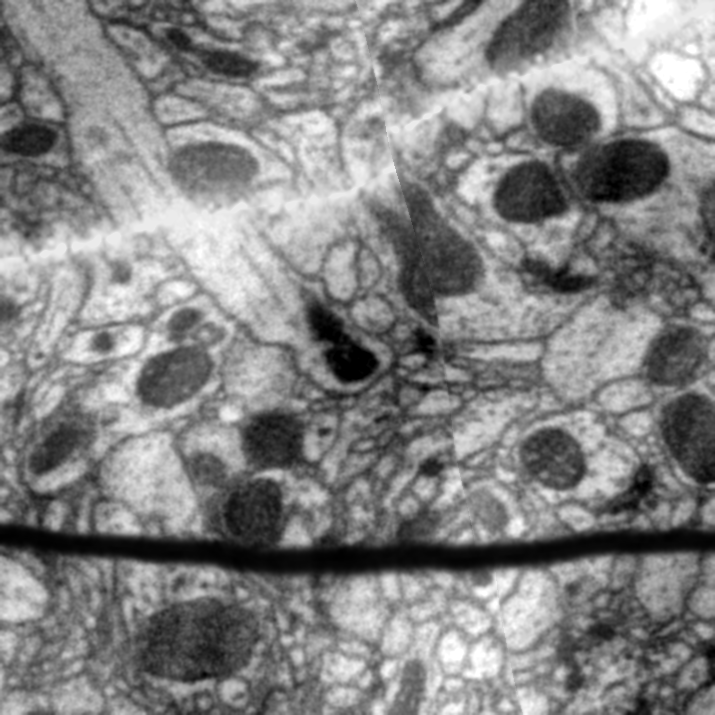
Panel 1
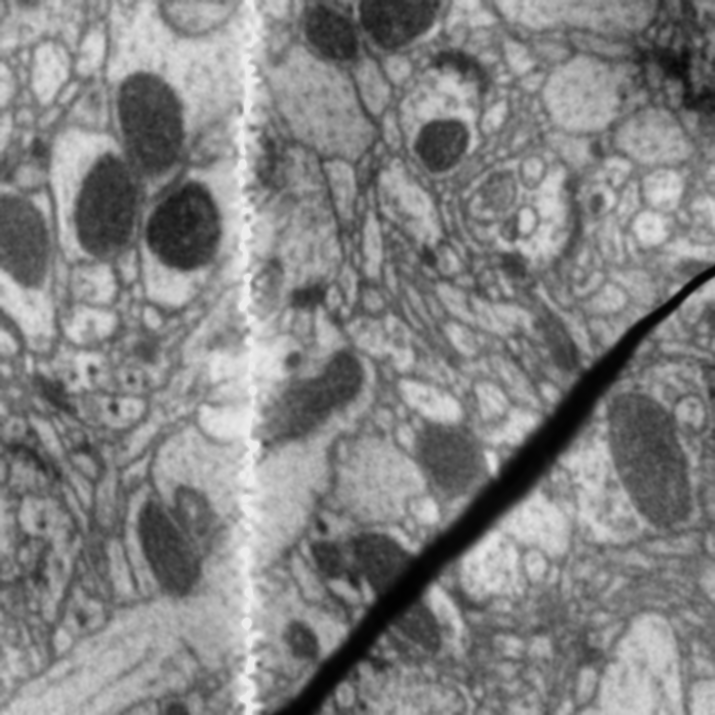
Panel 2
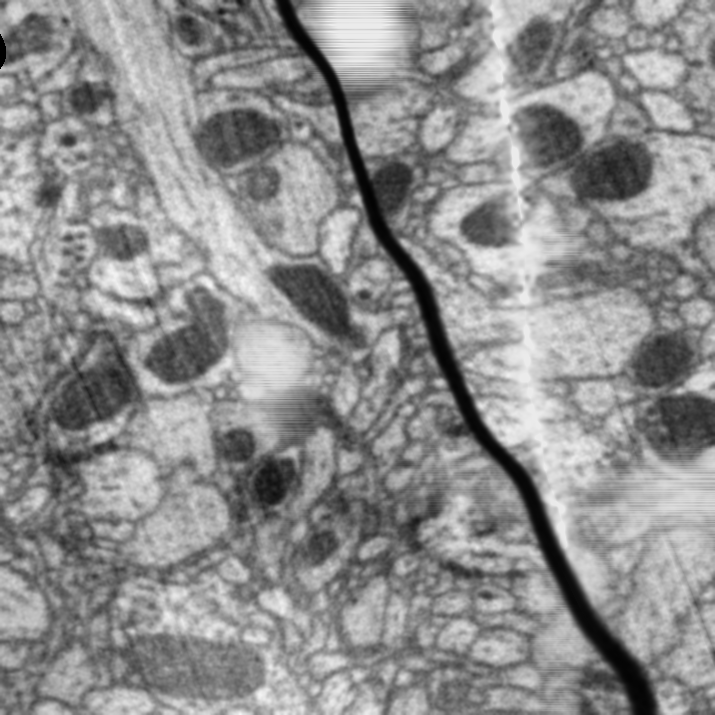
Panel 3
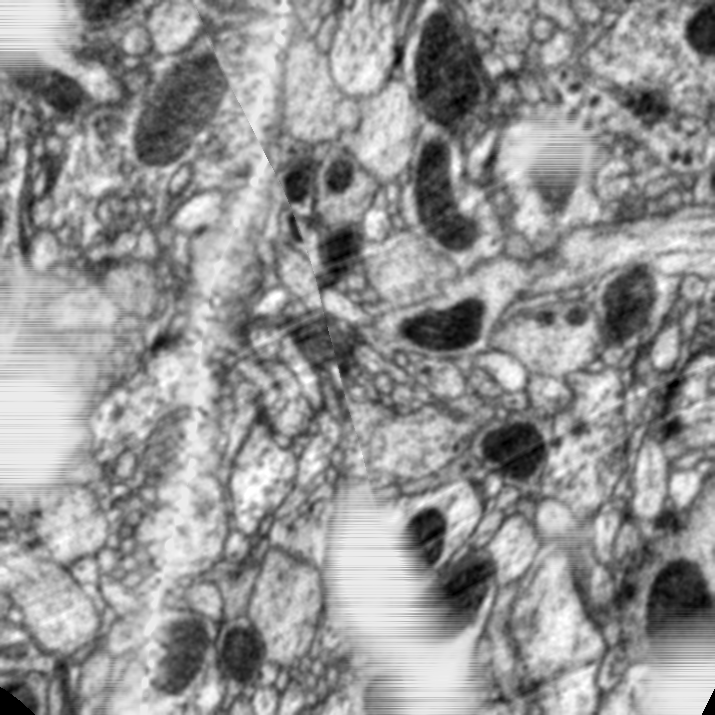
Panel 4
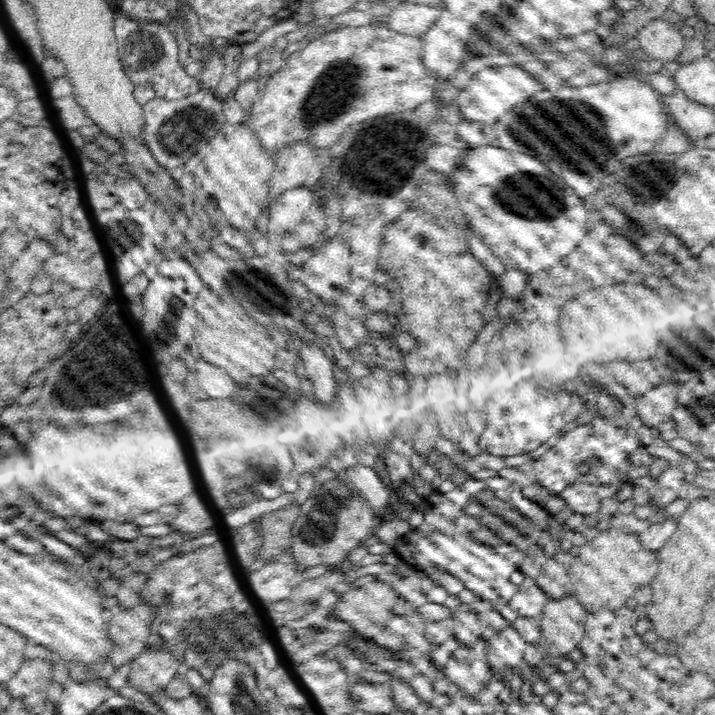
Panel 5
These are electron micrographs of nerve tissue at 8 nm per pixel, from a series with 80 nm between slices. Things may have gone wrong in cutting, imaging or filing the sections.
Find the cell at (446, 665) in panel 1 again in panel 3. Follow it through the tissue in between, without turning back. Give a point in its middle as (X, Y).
(460, 632)

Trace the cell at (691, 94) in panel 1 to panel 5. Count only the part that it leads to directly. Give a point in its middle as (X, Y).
(702, 82)

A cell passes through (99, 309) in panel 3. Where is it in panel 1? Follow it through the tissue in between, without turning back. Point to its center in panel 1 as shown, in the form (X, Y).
(88, 346)

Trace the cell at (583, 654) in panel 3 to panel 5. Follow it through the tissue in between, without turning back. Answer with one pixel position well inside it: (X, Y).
(563, 622)

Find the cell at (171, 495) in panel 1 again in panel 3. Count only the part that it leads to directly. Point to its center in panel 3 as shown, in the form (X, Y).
(172, 429)

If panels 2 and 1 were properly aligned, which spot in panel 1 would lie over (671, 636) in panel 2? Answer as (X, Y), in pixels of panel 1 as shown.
(42, 621)

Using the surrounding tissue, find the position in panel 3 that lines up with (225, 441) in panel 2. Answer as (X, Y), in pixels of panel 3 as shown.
(317, 239)

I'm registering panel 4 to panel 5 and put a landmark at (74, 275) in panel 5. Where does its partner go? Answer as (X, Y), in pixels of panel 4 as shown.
(539, 68)

